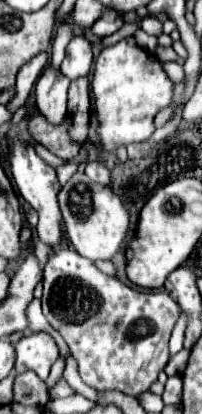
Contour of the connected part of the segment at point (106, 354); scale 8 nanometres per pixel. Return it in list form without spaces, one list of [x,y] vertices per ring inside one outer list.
[[[58,249],[44,267],[44,295],[42,311],[48,323],[64,337],[72,357],[78,363],[78,373],[86,385],[96,391],[116,389],[136,397],[150,389],[158,379],[160,369],[168,363],[168,339],[174,323],[180,317],[180,305],[168,291],[136,291],[112,275],[102,273],[86,257],[80,257],[74,249]]]

